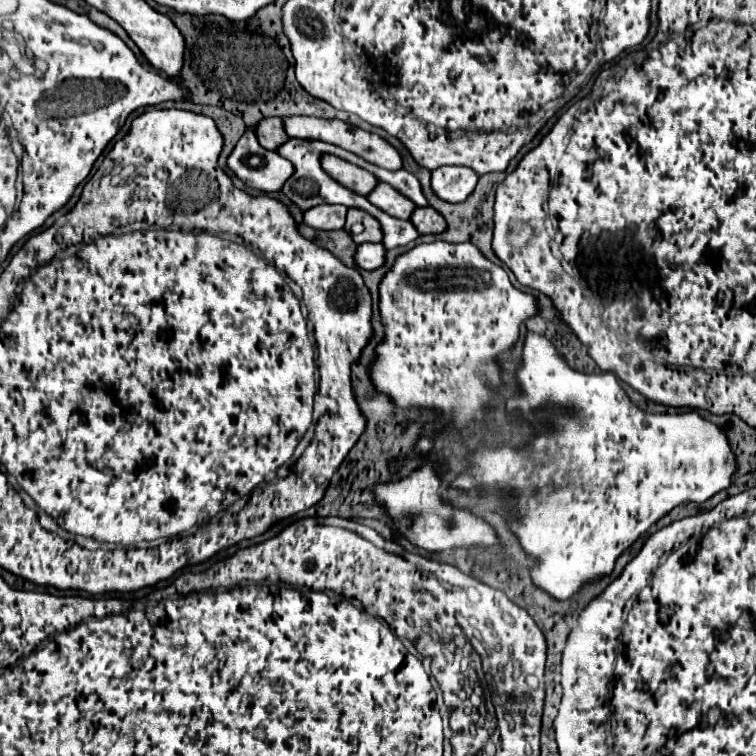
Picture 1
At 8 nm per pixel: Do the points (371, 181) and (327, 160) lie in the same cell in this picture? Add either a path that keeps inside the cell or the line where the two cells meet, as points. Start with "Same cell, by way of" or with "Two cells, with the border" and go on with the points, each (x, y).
Same cell, by way of (349, 170)

